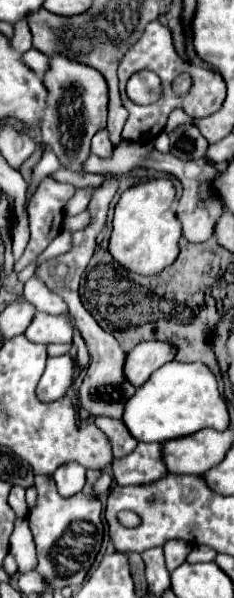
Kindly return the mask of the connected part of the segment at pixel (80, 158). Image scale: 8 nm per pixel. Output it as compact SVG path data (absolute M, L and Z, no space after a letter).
M58 55L50 61L50 69L44 75L44 85L48 89L48 107L42 123L42 143L50 147L50 151L58 157L64 169L82 173L84 161L90 157L92 137L100 129L106 129L106 81L92 67L80 65Z

